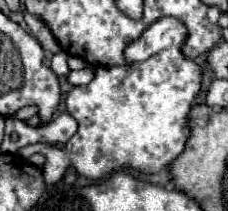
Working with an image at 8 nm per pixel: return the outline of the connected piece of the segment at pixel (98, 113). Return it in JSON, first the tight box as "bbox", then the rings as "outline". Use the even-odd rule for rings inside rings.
{"bbox":[17,17,202,183],"outline":[[[164,17],[150,25],[140,39],[126,47],[128,65],[122,67],[98,67],[94,79],[84,87],[74,87],[68,97],[68,113],[78,119],[78,131],[68,139],[64,149],[44,147],[41,143],[20,149],[17,154],[26,159],[35,153],[46,157],[44,163],[44,179],[46,183],[58,183],[66,171],[66,167],[74,167],[78,175],[88,179],[104,179],[118,169],[136,169],[140,173],[158,173],[162,167],[170,165],[182,151],[188,139],[188,113],[200,91],[202,71],[200,67],[182,55],[182,43],[186,39],[186,27],[172,17]]]}

